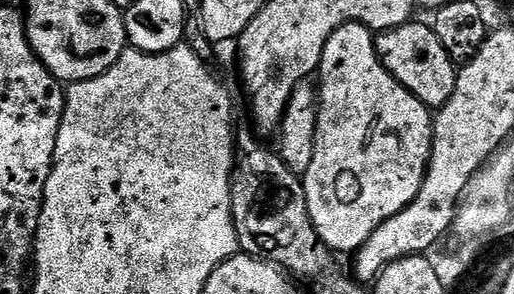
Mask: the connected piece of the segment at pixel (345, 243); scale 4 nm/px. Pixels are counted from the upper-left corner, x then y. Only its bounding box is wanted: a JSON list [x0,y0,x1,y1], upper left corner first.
[303,23,434,253]

